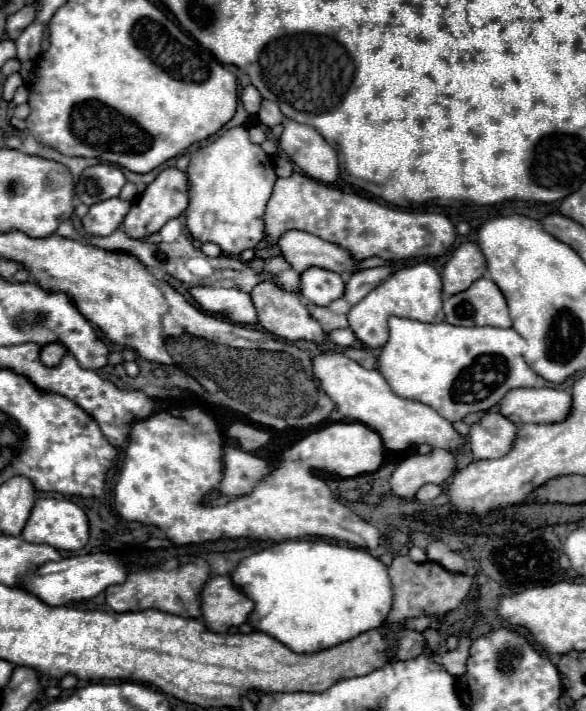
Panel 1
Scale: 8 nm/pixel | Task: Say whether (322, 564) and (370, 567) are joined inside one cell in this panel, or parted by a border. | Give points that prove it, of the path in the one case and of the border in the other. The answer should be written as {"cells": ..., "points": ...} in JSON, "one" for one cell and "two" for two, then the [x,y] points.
{"cells":"one","points":[[322,563]]}

